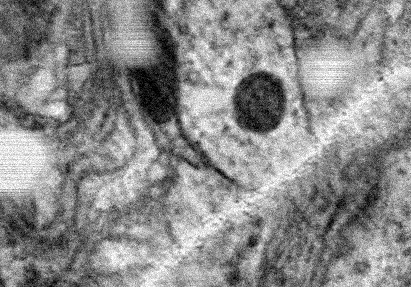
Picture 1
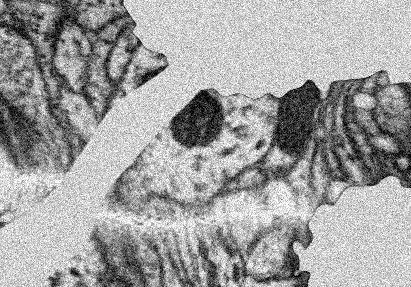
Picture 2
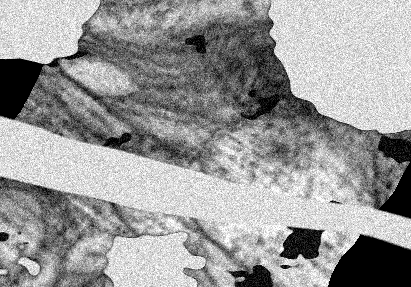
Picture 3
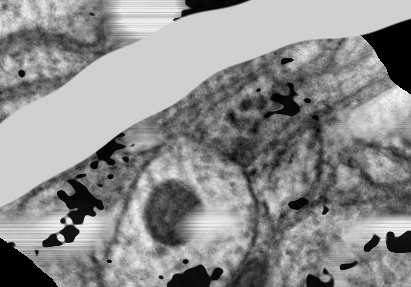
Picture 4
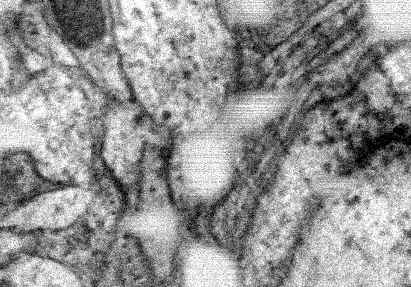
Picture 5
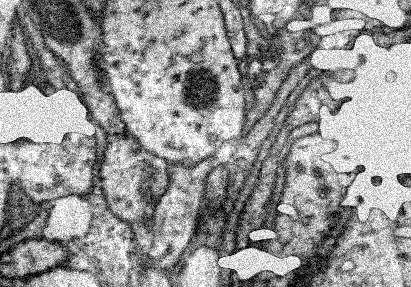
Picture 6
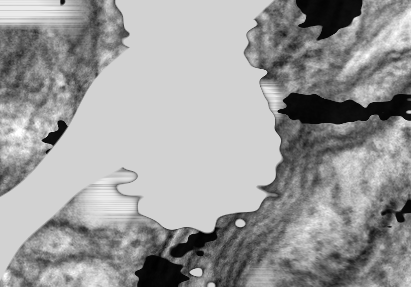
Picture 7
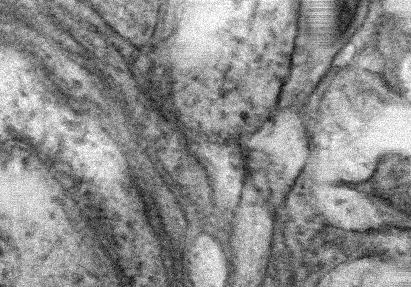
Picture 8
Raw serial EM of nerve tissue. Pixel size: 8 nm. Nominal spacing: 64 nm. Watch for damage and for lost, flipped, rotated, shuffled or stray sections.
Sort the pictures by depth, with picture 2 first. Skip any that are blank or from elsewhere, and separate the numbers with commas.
2, 1, 4, 7, 6, 3, 8, 5

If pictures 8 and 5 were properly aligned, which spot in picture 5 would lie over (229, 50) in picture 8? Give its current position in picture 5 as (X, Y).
(181, 50)

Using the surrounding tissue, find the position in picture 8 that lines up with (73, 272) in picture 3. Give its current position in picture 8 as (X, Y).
(364, 216)

